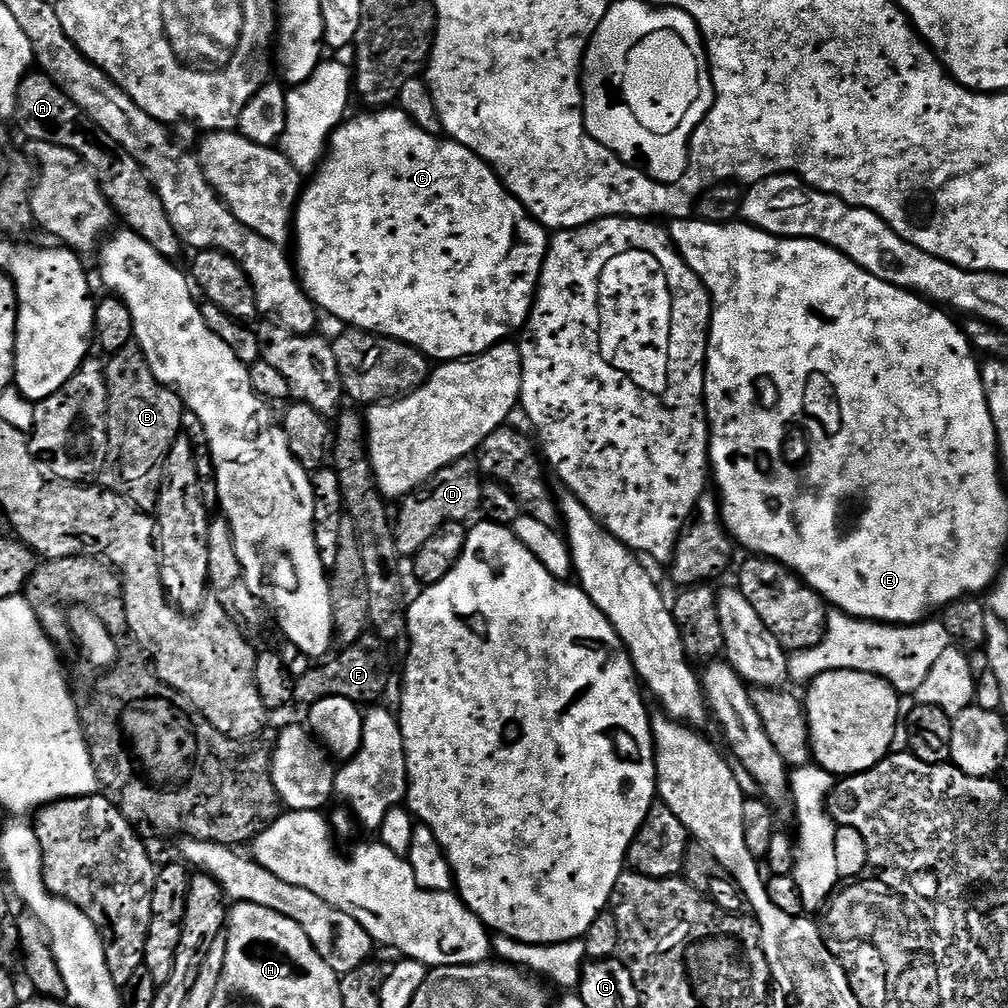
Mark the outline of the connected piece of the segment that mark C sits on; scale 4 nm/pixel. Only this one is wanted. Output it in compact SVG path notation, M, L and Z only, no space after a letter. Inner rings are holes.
M389 106L379 110L365 111L365 116L353 115L332 133L324 159L315 169L312 181L303 185L300 200L296 203L294 221L294 267L304 291L321 313L337 316L344 326L361 328L364 332L375 332L406 342L420 349L429 361L447 362L466 360L490 350L496 344L505 343L516 331L523 329L532 312L532 301L540 286L540 275L550 243L549 233L528 213L515 198L504 189L504 183L497 178L491 164L475 156L466 146L456 140L449 140L426 134L399 107Z

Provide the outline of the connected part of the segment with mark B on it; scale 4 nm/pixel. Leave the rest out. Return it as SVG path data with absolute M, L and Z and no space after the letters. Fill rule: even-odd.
M135 342L111 353L104 376L108 379L108 452L104 456L104 467L100 469L99 487L124 496L142 512L155 513L160 483L164 477L164 463L174 442L182 435L182 418L186 411L184 403L177 392L154 378L144 351Z

